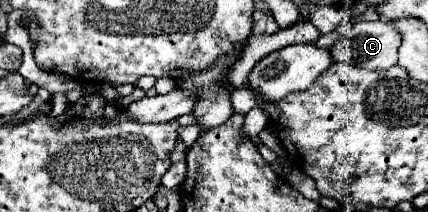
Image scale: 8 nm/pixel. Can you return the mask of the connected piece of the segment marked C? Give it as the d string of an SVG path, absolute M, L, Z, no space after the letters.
M358 21L352 29L334 45L330 47L334 61L342 61L362 69L390 69L398 63L398 45L402 43L402 35L394 29L392 23L384 21Z

